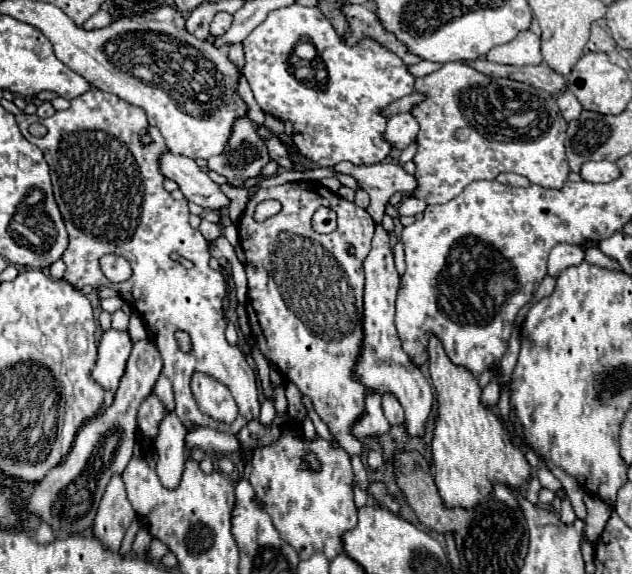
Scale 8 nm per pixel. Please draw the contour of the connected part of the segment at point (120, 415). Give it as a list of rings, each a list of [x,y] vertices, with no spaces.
[[[142,339],[134,343],[132,355],[126,365],[126,373],[120,379],[120,387],[116,391],[112,407],[104,411],[104,415],[90,419],[80,427],[76,441],[60,465],[48,471],[48,475],[36,483],[34,491],[26,499],[26,511],[40,515],[54,531],[60,529],[66,535],[82,533],[86,527],[94,523],[94,515],[98,503],[104,495],[104,489],[114,473],[122,473],[128,461],[132,459],[136,445],[136,411],[140,401],[152,393],[158,377],[162,373],[162,357],[158,347],[150,339]]]

